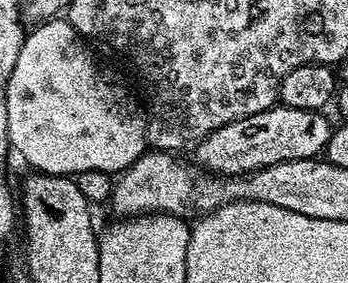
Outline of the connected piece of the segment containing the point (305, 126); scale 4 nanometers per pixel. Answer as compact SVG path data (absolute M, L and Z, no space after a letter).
M274 106L259 114L231 122L215 130L196 145L196 163L218 176L243 176L284 160L311 160L320 157L328 146L329 120L317 110Z

